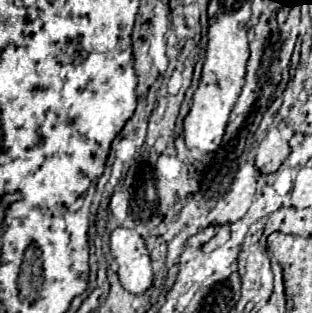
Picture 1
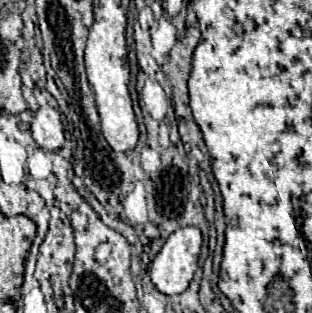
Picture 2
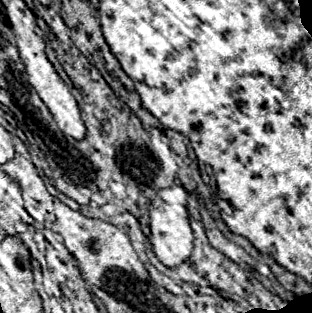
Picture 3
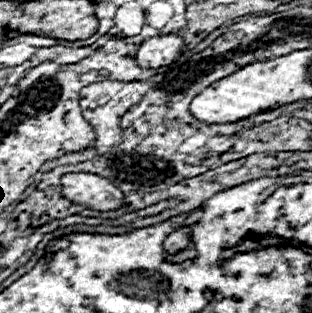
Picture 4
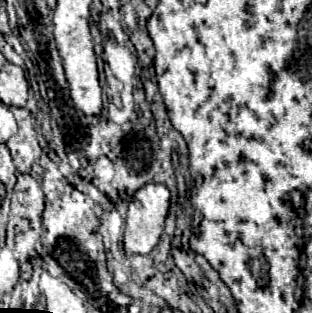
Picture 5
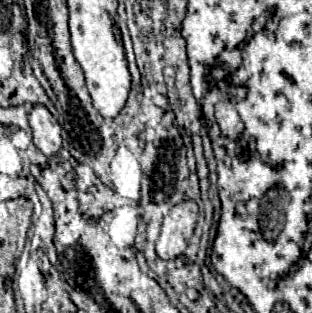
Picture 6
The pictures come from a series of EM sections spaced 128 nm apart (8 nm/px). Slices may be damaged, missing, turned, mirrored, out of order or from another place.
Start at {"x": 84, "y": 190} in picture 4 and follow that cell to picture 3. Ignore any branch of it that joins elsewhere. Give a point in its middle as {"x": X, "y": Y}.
{"x": 172, "y": 237}

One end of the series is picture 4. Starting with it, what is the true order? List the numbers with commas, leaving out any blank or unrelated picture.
4, 6, 1, 2, 5, 3

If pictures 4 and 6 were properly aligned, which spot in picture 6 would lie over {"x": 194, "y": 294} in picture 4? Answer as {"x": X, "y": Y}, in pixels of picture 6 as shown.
{"x": 297, "y": 137}

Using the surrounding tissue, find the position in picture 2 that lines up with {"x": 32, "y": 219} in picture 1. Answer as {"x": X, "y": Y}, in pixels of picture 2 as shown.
{"x": 285, "y": 227}

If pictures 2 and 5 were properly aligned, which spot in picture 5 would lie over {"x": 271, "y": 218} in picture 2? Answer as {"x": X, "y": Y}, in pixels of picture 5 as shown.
{"x": 244, "y": 170}

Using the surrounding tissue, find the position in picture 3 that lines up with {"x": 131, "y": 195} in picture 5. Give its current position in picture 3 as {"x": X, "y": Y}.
{"x": 154, "y": 203}

